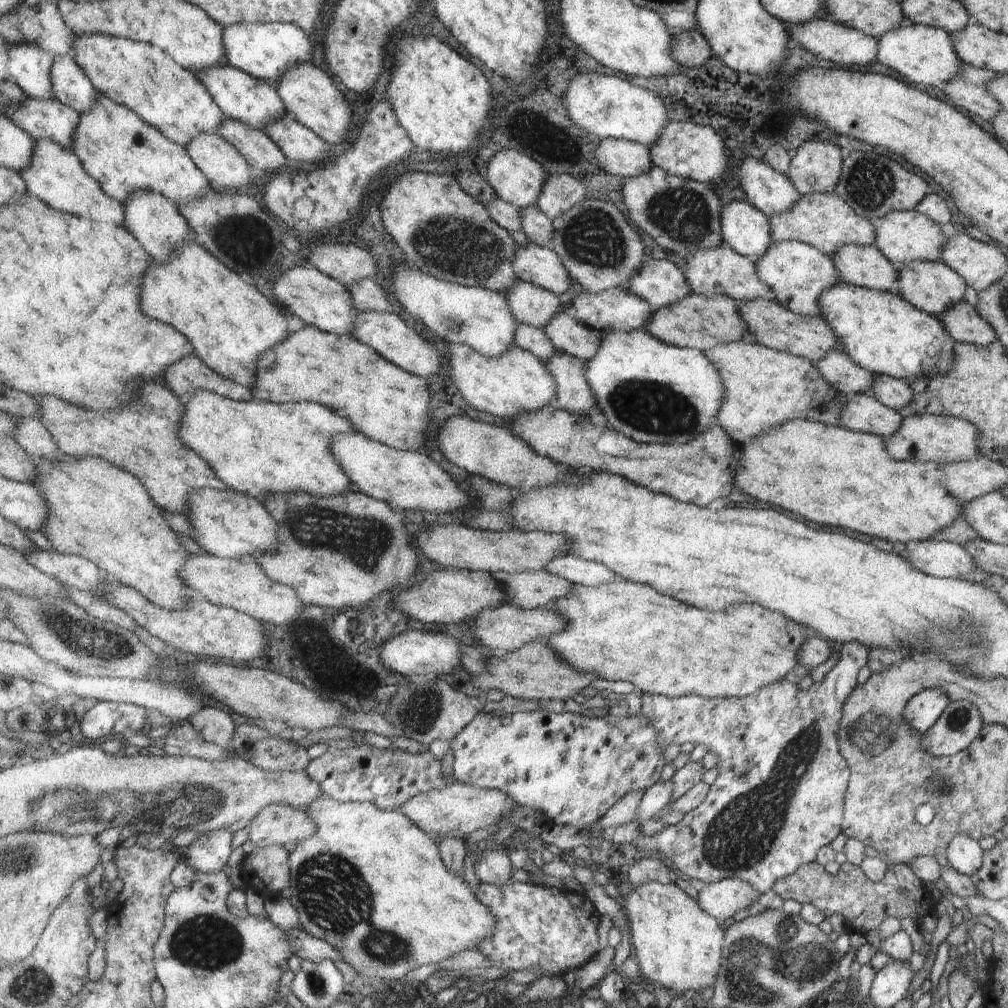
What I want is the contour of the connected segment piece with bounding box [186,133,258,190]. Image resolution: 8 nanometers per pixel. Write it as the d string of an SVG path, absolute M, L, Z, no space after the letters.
M201 133L186 149L216 187L239 190L258 175L247 159L217 133Z

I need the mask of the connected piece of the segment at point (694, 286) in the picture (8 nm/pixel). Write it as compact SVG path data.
M719 244L710 249L701 249L686 259L683 271L686 281L689 282L691 293L706 295L725 295L736 301L753 301L763 299L775 300L773 291L761 282L756 276L753 260L731 250L726 244Z

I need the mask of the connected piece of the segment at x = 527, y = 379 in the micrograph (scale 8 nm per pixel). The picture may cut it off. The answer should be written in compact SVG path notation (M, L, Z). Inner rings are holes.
M450 343L451 376L467 404L478 411L509 420L519 413L538 411L549 404L556 404L557 386L546 363L531 351L511 345L501 357L486 357L471 345Z

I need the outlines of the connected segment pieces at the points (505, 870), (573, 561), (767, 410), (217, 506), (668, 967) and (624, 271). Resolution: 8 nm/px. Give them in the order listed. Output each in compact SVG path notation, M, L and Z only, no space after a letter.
M482 849L474 864L474 871L480 883L494 885L507 885L514 871L509 850L486 850Z
M559 555L548 562L545 571L569 580L570 583L581 583L590 587L601 586L619 580L619 576L604 564L583 560L575 555Z
M746 340L718 344L702 351L702 353L713 363L714 368L721 376L723 386L725 386L723 414L719 414L719 426L721 426L721 430L727 430L727 434L731 434L731 438L735 438L733 440L735 444L742 445L750 441L751 436L767 430L769 426L773 428L773 426L783 424L791 419L819 421L824 425L843 427L838 422L838 416L845 395L827 384L824 377L807 359L793 356L787 352L768 349L759 343L755 344Z
M198 489L190 495L190 518L194 542L203 552L223 558L274 551L281 545L278 523L263 502L248 494L229 489Z
M676 879L669 884L650 880L629 886L632 889L622 903L643 976L659 982L672 994L708 995L715 986L722 960L724 938L717 922L691 900Z
M589 198L556 218L553 224L552 249L563 261L571 278L589 292L604 293L615 288L629 290L631 280L645 268L645 246L637 227L629 224L611 201Z

